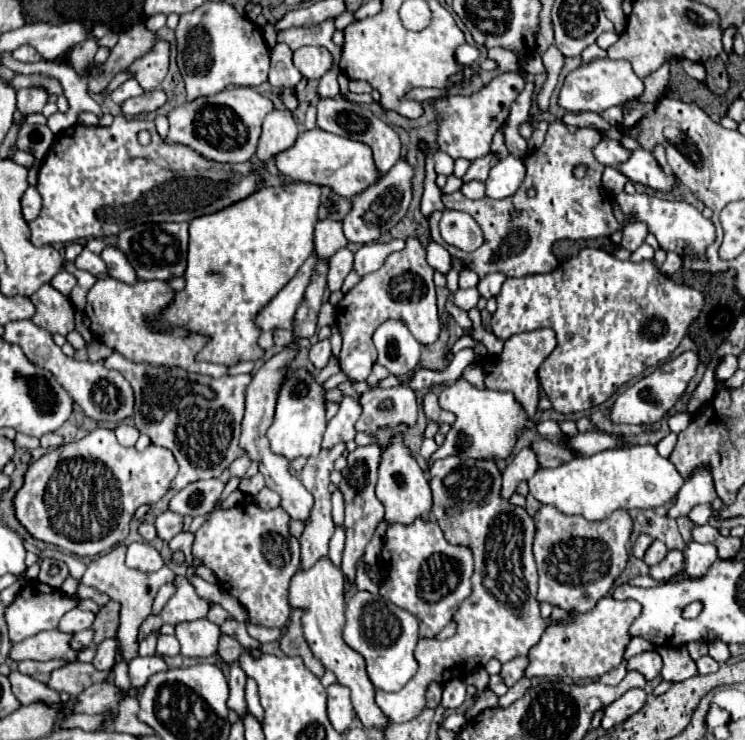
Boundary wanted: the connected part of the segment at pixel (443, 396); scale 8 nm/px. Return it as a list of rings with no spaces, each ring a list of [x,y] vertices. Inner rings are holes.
[[[460,377],[450,387],[440,393],[440,407],[456,415],[456,423],[446,435],[444,445],[432,455],[430,463],[450,455],[460,455],[462,459],[506,459],[512,453],[516,435],[522,429],[532,427],[532,421],[524,415],[524,409],[514,401],[512,393],[476,389],[464,377]]]

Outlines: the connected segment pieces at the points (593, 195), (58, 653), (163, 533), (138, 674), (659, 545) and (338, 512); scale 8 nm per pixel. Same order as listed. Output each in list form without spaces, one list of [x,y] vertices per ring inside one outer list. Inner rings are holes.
[[[554,121],[548,125],[546,141],[540,149],[526,155],[526,179],[520,189],[508,199],[489,199],[484,197],[472,201],[464,197],[460,191],[452,195],[444,195],[444,209],[466,211],[474,217],[484,233],[484,243],[472,253],[464,253],[456,247],[450,247],[440,231],[438,223],[442,219],[442,211],[434,211],[430,217],[432,239],[446,247],[452,257],[460,259],[462,265],[474,271],[480,279],[488,273],[504,273],[506,277],[526,277],[534,273],[550,273],[558,267],[556,257],[552,255],[552,245],[560,239],[598,239],[610,237],[614,231],[620,231],[622,225],[614,219],[612,213],[612,195],[604,191],[600,183],[600,175],[604,165],[596,161],[592,155],[592,147],[600,141],[600,133],[594,129],[576,129],[574,133],[562,123]],[[584,163],[588,173],[584,179],[576,179],[572,175],[574,165]],[[534,189],[536,195],[528,197],[528,191]]]
[[[58,629],[42,631],[34,637],[20,641],[20,643],[12,643],[10,659],[14,659],[14,661],[24,661],[24,659],[34,659],[34,661],[66,659],[66,661],[74,661],[78,653],[74,649],[70,649],[70,637],[72,635],[62,633]]]
[[[166,511],[166,513],[162,513],[162,515],[156,517],[154,525],[156,525],[158,537],[168,543],[176,533],[182,531],[182,517],[176,515],[176,513],[172,513],[172,511]]]
[[[160,655],[156,657],[134,657],[132,661],[128,661],[128,675],[130,675],[130,683],[134,689],[142,689],[144,683],[148,681],[150,675],[166,671],[166,663]]]
[[[656,539],[656,541],[648,547],[648,551],[646,551],[646,555],[644,555],[644,561],[646,561],[648,565],[656,565],[656,563],[660,563],[660,561],[666,557],[666,553],[668,553],[666,545]]]
[[[340,491],[332,493],[332,519],[336,527],[344,529],[344,501],[342,501]]]

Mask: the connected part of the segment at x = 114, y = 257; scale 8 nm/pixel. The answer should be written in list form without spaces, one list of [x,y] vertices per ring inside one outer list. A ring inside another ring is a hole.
[[[106,247],[100,257],[104,259],[106,267],[108,267],[108,275],[118,279],[118,281],[124,281],[124,283],[136,283],[136,273],[132,271],[128,259],[124,259],[124,255],[120,255],[120,251],[116,251],[116,247]]]

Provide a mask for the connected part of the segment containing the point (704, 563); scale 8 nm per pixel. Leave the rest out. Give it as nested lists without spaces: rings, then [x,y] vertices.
[[[690,541],[684,549],[684,559],[686,559],[686,571],[690,575],[704,575],[708,567],[718,559],[718,549],[714,543],[696,543]]]

